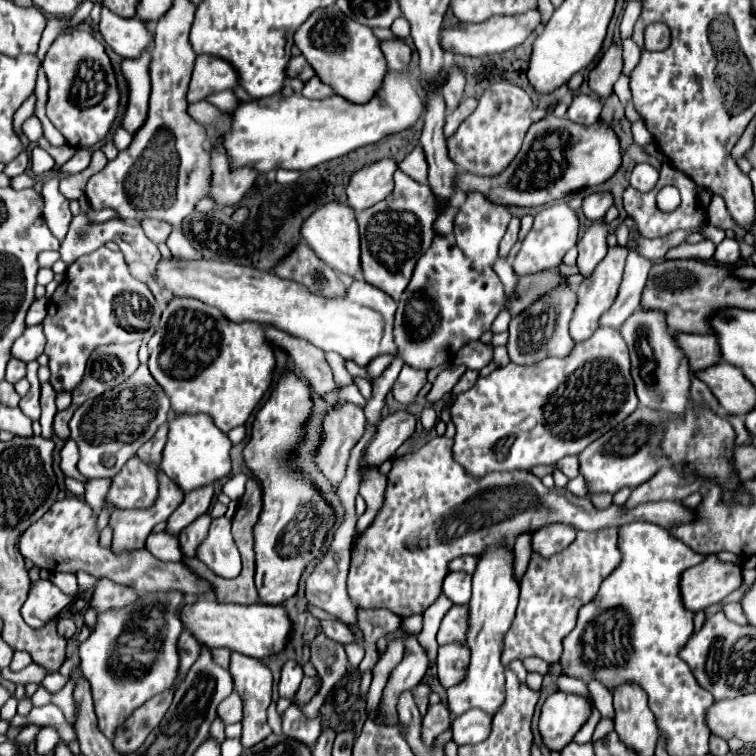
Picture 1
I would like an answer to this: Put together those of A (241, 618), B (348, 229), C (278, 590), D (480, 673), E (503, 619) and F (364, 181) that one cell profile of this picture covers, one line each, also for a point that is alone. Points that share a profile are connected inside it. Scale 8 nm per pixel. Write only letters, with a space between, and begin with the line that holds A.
A
B
C
D E
F

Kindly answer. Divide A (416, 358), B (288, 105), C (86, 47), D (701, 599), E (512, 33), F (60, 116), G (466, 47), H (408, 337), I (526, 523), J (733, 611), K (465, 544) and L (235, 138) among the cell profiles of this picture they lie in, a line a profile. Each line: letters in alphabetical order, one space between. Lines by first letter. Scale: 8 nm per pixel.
A H
B L
C F
D
E G
I K
J

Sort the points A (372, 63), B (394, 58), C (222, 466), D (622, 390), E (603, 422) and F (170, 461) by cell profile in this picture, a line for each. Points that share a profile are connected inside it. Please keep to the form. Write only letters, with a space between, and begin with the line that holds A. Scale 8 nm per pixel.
A
B
C F
D E

